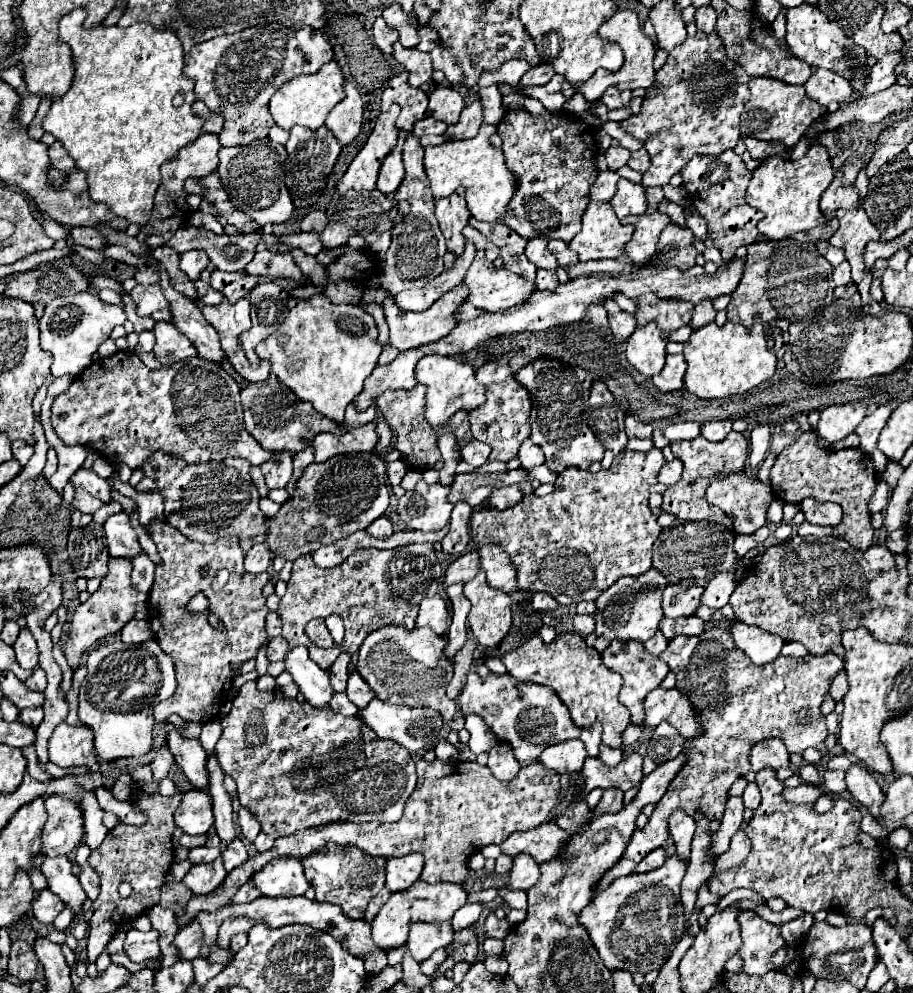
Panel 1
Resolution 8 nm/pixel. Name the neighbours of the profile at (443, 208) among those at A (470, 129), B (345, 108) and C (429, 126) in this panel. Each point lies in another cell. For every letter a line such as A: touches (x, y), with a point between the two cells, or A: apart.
A: apart
B: apart
C: apart

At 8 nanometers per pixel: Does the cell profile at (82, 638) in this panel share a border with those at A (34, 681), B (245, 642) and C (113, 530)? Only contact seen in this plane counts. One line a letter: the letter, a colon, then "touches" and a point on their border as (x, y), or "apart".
A: apart
B: touches (147, 600)
C: touches (121, 557)

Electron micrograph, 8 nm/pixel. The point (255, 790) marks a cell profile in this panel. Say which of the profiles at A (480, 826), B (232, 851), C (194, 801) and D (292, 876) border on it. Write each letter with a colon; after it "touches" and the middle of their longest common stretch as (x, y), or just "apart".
A: touches (364, 822)
B: apart
C: apart
D: apart

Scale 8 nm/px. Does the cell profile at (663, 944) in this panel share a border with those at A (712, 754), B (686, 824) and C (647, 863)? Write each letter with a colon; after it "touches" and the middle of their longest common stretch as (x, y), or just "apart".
A: touches (613, 881)
B: touches (680, 858)
C: touches (653, 869)

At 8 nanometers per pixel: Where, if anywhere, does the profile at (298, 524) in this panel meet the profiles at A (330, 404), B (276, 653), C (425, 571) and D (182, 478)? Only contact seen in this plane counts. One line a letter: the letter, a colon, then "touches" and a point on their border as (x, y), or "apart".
A: apart
B: apart
C: touches (300, 556)
D: touches (267, 530)

